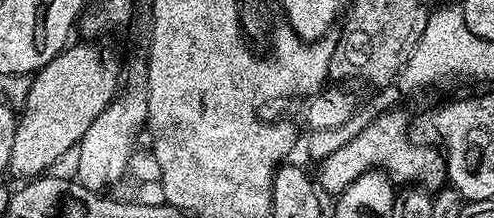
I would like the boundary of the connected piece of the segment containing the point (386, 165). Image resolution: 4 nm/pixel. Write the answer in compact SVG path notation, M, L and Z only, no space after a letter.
M401 109L386 110L378 115L359 137L322 159L316 169L316 186L330 197L340 195L344 187L351 185L351 181L374 169L385 172L394 184L416 185L430 193L436 192L447 183L444 154L436 146L426 145L421 141L412 143L405 136L405 115Z

